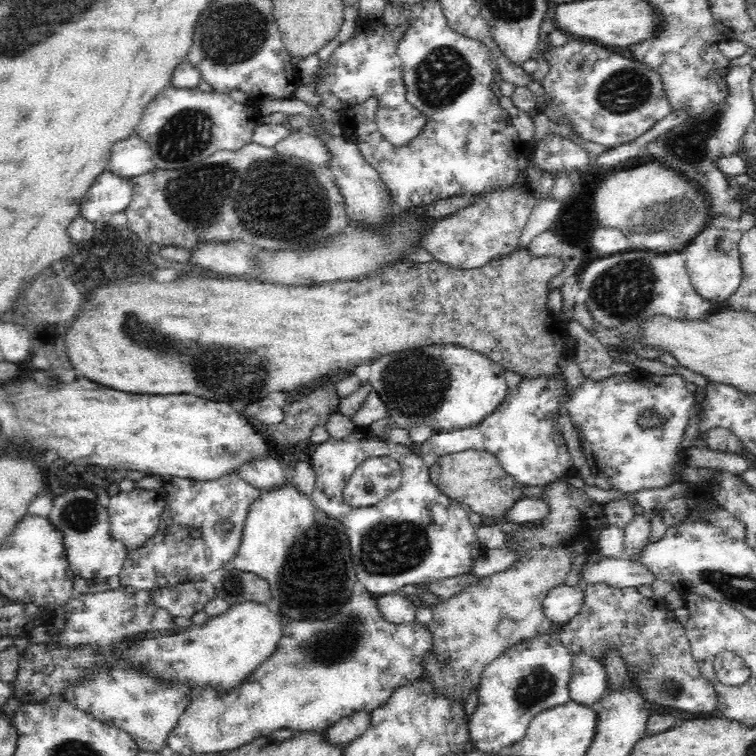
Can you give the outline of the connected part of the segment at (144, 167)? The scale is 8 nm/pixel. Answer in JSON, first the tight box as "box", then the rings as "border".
{"box":[105,135,155,178],"border":[[[138,135],[128,136],[113,145],[105,170],[130,178],[155,168],[150,144]]]}

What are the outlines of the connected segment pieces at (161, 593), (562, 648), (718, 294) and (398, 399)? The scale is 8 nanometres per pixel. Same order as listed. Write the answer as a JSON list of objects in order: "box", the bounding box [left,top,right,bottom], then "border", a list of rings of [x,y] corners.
[{"box":[152,581,217,618],"border":[[[200,581],[152,590],[152,597],[174,615],[192,618],[198,612],[204,612],[206,604],[217,597],[217,592],[212,582]]]},{"box":[470,632,573,751],"border":[[[551,632],[511,644],[479,674],[478,704],[470,717],[470,732],[478,750],[495,751],[525,735],[531,718],[541,710],[570,702],[573,669],[571,648]]]},{"box":[684,223,743,304],"border":[[[708,223],[700,232],[693,236],[689,244],[684,248],[688,254],[686,266],[691,278],[693,288],[700,296],[716,300],[722,304],[728,296],[731,296],[738,289],[743,268],[741,254],[739,251],[740,237],[743,232],[730,230],[717,226],[715,223]]]},{"box":[369,342,508,430],"border":[[[454,342],[417,344],[412,347],[380,353],[369,360],[370,375],[374,389],[380,393],[388,405],[390,418],[400,428],[408,430],[411,426],[428,424],[436,430],[461,427],[482,420],[502,402],[508,384],[504,377],[504,365],[491,356]]]}]

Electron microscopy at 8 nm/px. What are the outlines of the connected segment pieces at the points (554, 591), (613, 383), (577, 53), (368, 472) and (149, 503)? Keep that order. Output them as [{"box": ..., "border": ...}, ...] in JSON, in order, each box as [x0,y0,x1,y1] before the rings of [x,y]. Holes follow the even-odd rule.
[{"box":[540,583,583,625],"border":[[[564,583],[553,586],[540,601],[542,612],[550,623],[564,625],[580,610],[583,589]]]},{"box":[568,368,696,493],"border":[[[632,368],[626,374],[618,374],[606,380],[587,379],[582,386],[573,391],[569,399],[568,410],[572,422],[582,425],[584,442],[582,448],[588,452],[588,464],[593,476],[602,476],[623,492],[640,493],[643,489],[655,489],[672,484],[672,464],[678,455],[678,446],[682,442],[682,435],[690,418],[695,416],[696,397],[686,389],[682,377],[673,375],[656,375]],[[644,407],[652,407],[662,415],[668,417],[668,424],[656,430],[644,430],[636,424],[636,413]]]},{"box":[540,38,672,148],"border":[[[572,38],[565,46],[548,47],[543,56],[550,64],[550,71],[540,84],[544,84],[554,97],[554,108],[544,108],[544,112],[553,122],[554,113],[568,113],[572,121],[571,128],[585,140],[606,148],[616,148],[644,134],[672,110],[661,73],[657,68],[636,60],[633,56],[628,58],[624,54],[608,50],[604,45],[578,38]]]},{"box":[343,456,401,508],"border":[[[391,456],[364,460],[348,478],[343,502],[354,508],[376,506],[401,483],[401,466]]]},{"box":[107,488,166,549],"border":[[[138,488],[110,496],[107,512],[114,539],[136,549],[157,532],[162,511],[166,509],[165,492],[144,492]]]}]

